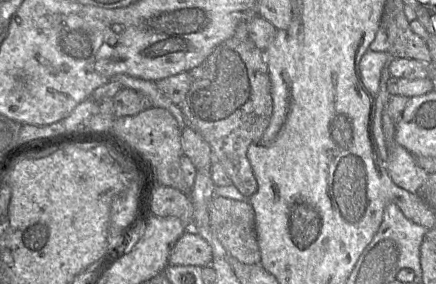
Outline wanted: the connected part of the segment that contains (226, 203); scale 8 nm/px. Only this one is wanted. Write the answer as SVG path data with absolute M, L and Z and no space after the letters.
M215 195L208 213L210 226L226 253L245 264L260 263L255 213L249 201Z

